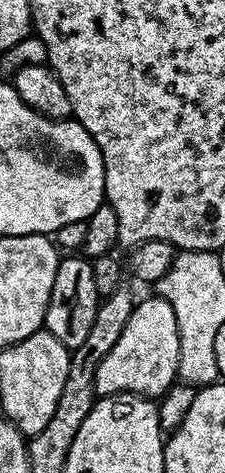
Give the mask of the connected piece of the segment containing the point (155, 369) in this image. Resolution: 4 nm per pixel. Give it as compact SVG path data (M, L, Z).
M152 295L152 300L139 300L134 310L129 314L129 322L125 322L125 330L121 330L121 338L117 338L113 350L101 358L95 375L95 395L117 396L120 392L131 392L135 396L162 398L176 383L179 374L179 331L177 318L173 314L173 306L162 296Z

